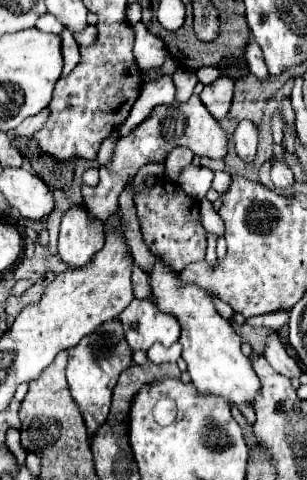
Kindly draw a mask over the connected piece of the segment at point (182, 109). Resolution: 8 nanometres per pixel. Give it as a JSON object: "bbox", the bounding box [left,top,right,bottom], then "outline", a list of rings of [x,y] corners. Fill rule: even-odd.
{"bbox":[82,94,228,230],"outline":[[[194,94],[184,104],[174,106],[156,106],[152,114],[126,138],[120,138],[116,142],[114,158],[110,166],[100,166],[100,182],[92,186],[82,186],[84,196],[84,208],[90,218],[96,218],[102,222],[104,230],[108,228],[108,220],[116,216],[118,212],[118,196],[130,176],[138,172],[144,164],[160,162],[160,158],[168,156],[168,152],[176,146],[188,146],[198,156],[208,156],[212,160],[222,160],[228,152],[228,134],[218,124],[218,120],[206,110],[206,106],[200,102],[200,98]]]}

